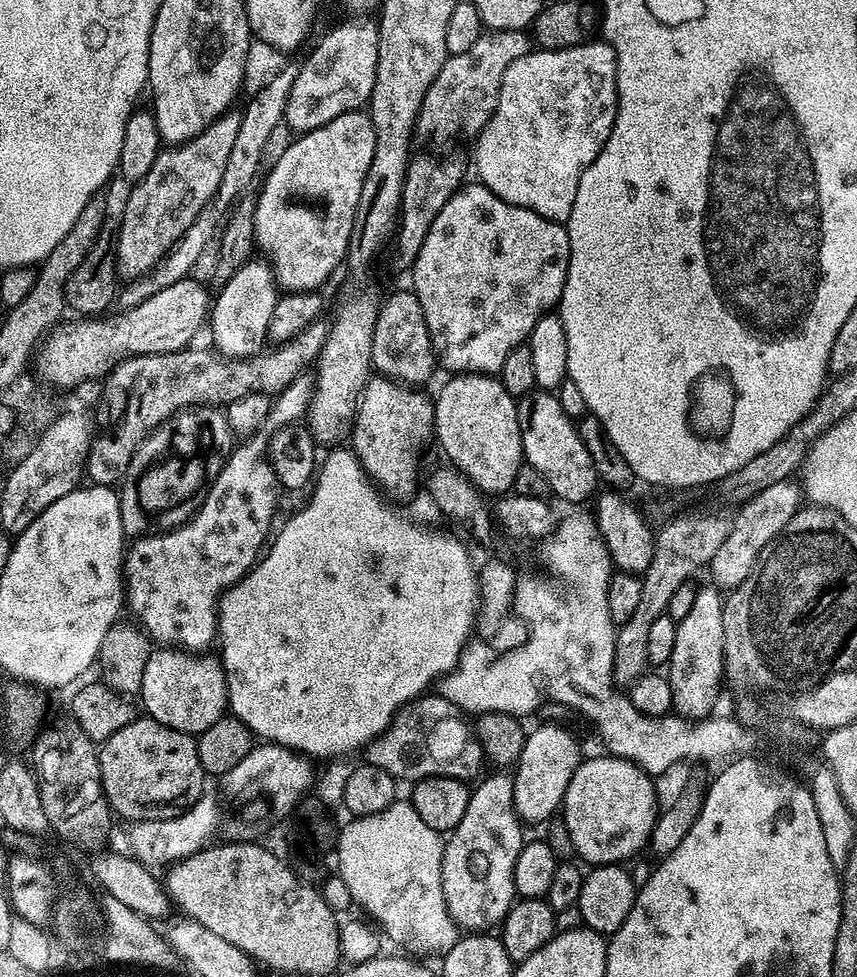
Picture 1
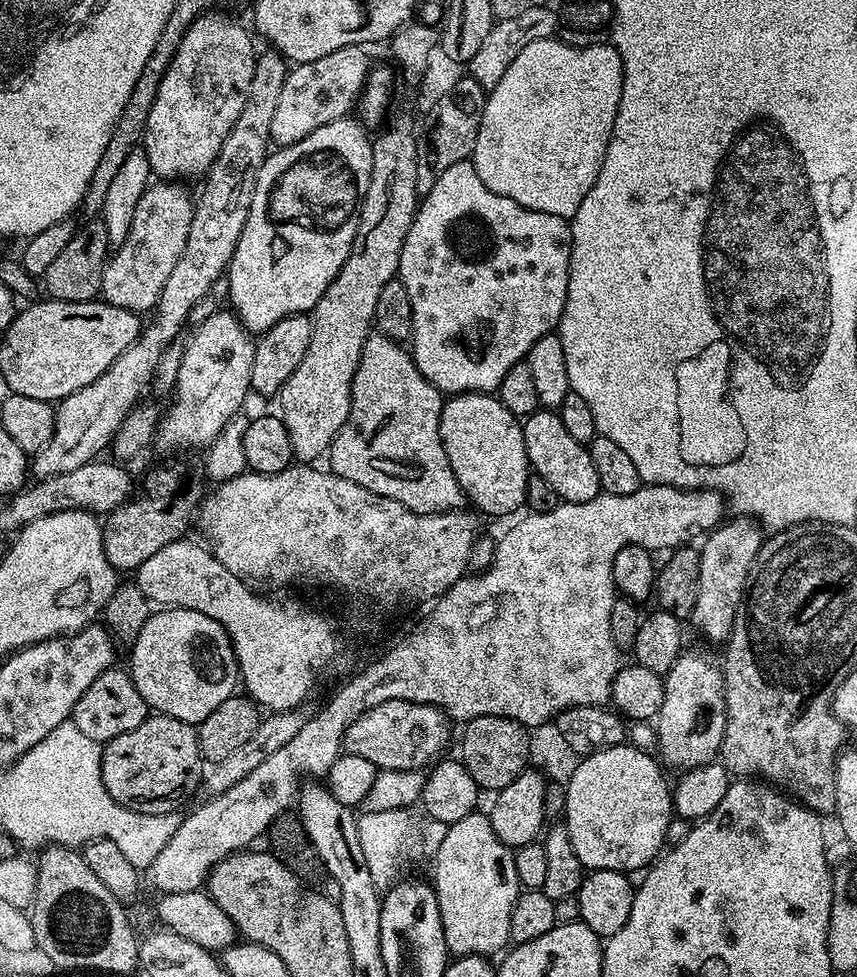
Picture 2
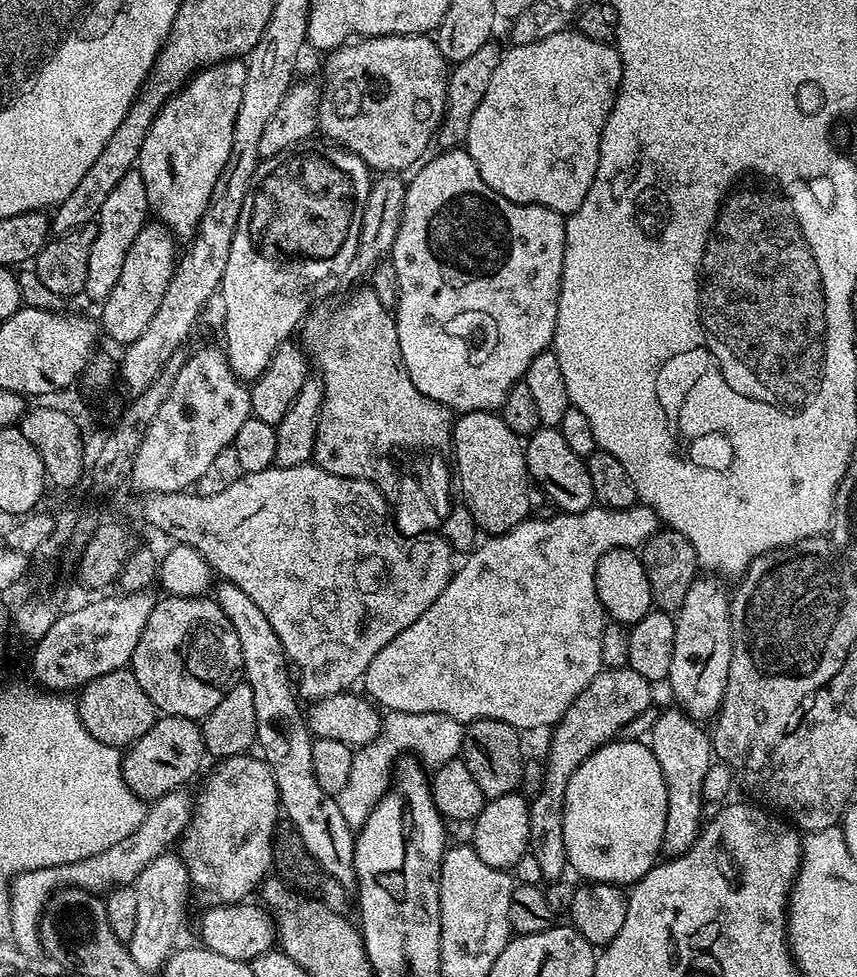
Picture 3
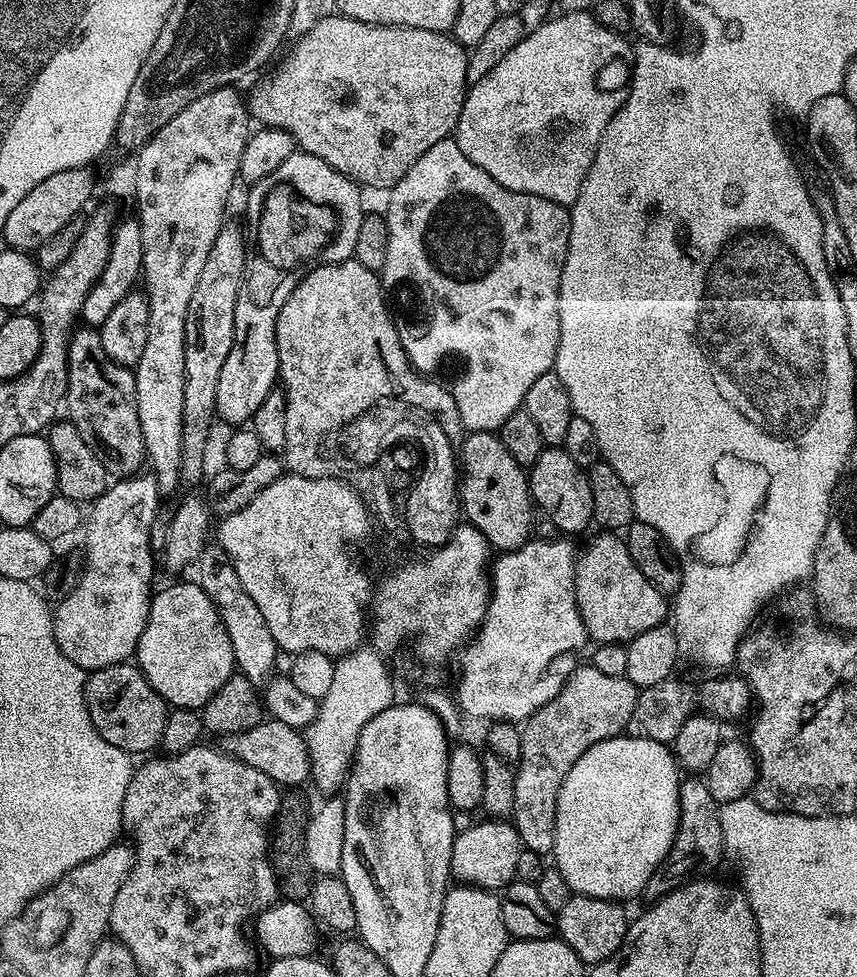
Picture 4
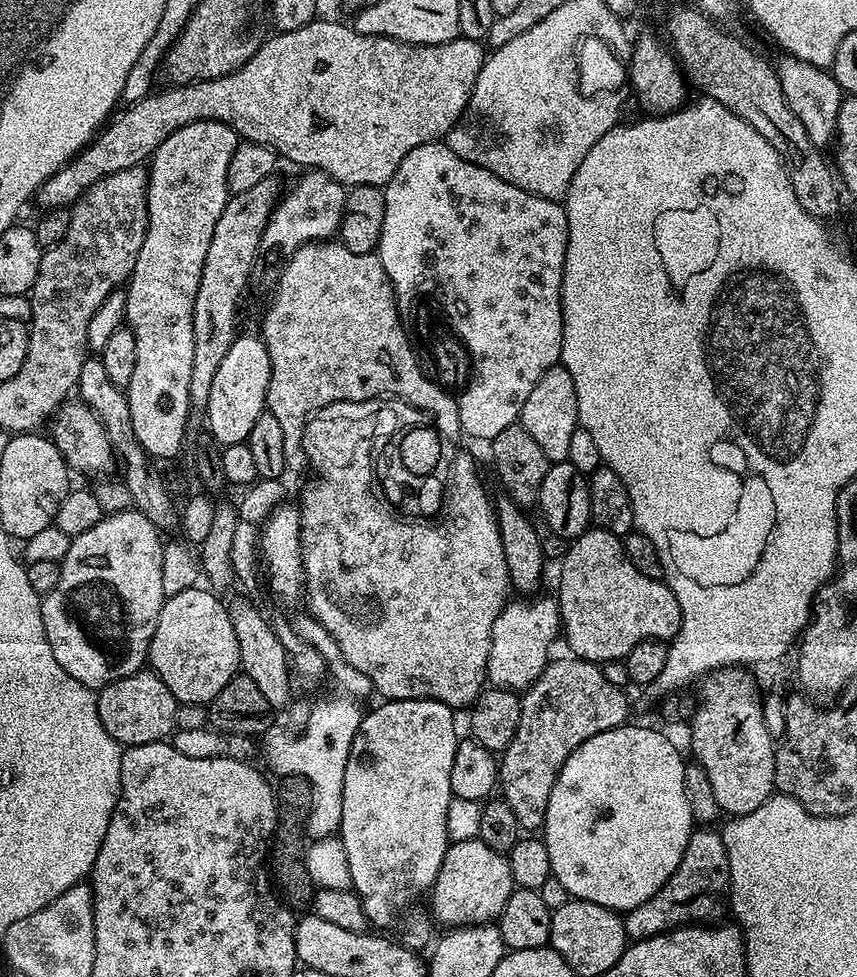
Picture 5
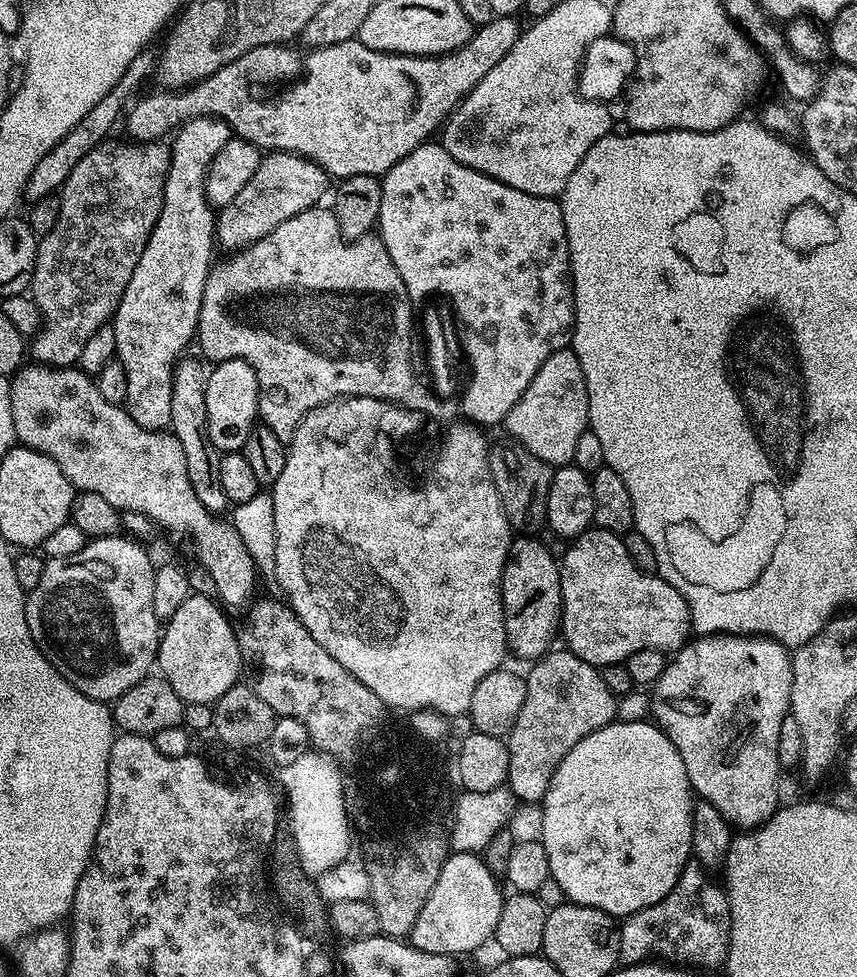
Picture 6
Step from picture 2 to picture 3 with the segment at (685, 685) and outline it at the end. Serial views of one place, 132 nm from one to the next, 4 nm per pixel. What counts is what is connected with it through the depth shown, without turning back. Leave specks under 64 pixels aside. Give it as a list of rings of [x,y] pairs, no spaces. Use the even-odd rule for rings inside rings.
[[[672,706],[669,712],[661,711],[657,715],[650,733],[650,747],[654,758],[658,758],[658,766],[664,771],[666,782],[668,813],[662,852],[668,858],[685,856],[702,831],[706,807],[702,782],[706,778],[706,770],[710,770],[714,762],[714,741],[704,728],[703,723],[690,719],[679,707]]]

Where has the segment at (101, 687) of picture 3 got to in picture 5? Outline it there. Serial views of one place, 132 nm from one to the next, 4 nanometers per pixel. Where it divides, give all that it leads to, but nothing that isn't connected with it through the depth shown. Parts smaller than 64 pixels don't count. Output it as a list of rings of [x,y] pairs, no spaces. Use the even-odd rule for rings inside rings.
[[[141,670],[126,678],[118,678],[118,682],[110,682],[96,692],[98,718],[102,718],[106,734],[110,734],[110,738],[114,738],[121,746],[167,741],[176,728],[177,703],[174,694],[166,690],[166,682],[162,682],[162,678],[158,678],[151,670]]]

